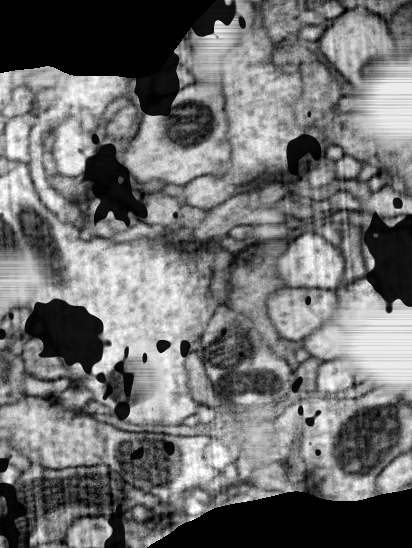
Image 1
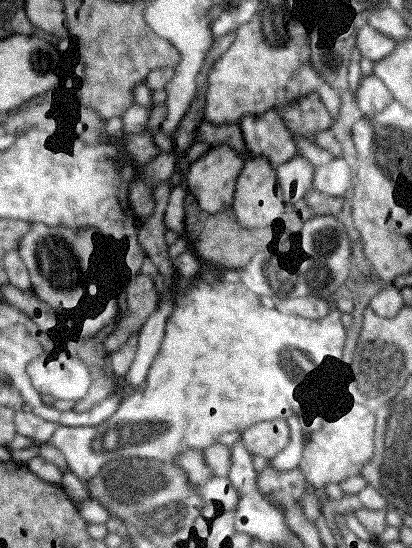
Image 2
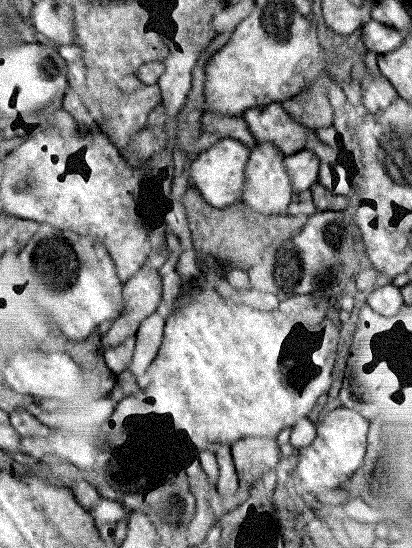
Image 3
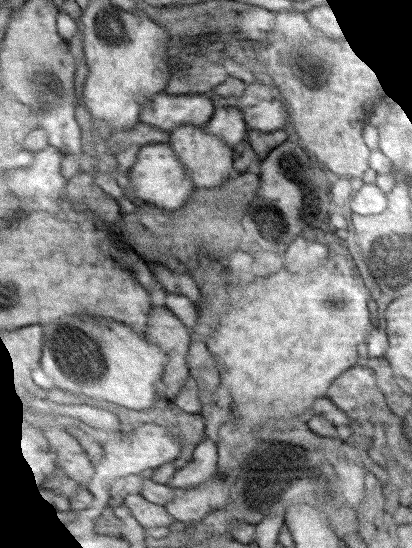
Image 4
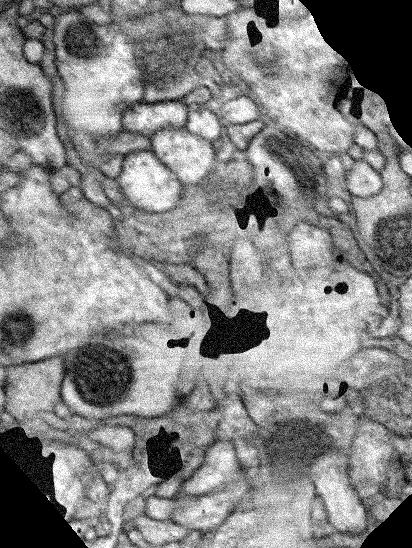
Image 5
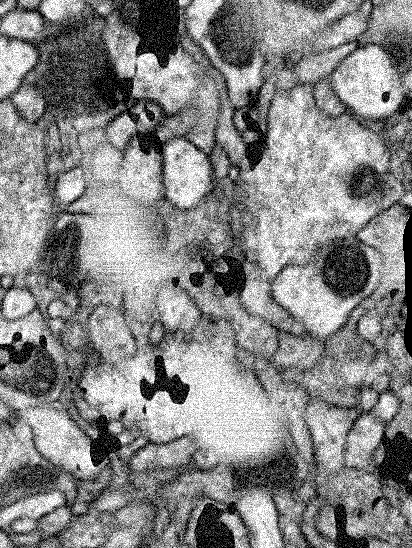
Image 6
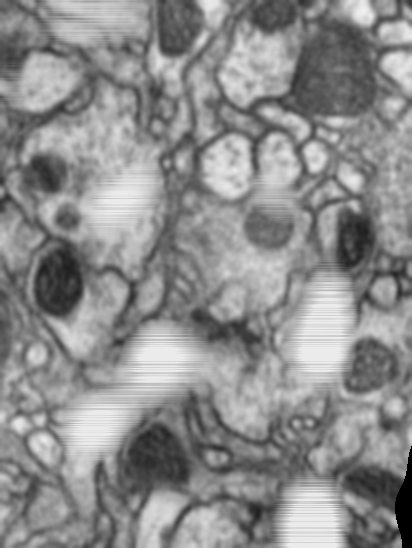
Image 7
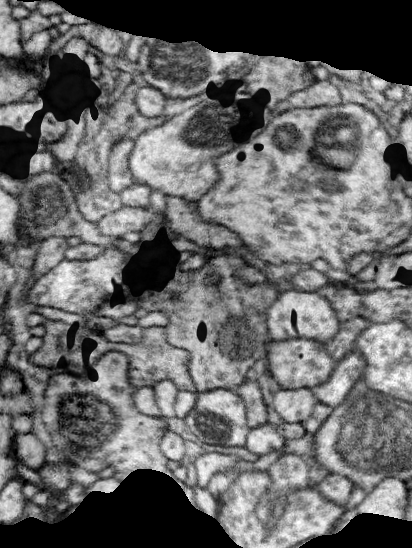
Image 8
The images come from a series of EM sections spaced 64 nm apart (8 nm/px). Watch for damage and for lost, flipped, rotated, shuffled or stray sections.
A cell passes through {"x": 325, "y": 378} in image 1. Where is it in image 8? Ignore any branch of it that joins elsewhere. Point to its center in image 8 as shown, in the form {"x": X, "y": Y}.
{"x": 264, "y": 440}

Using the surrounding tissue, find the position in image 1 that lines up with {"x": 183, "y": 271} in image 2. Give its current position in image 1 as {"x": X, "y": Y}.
{"x": 204, "y": 253}

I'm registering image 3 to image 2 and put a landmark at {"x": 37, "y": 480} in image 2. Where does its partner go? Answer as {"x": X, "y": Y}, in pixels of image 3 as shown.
{"x": 45, "y": 487}

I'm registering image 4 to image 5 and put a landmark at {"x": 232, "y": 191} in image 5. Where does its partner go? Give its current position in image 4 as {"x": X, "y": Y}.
{"x": 240, "y": 204}

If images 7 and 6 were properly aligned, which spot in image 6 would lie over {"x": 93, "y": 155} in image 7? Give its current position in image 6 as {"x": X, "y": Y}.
{"x": 308, "y": 163}

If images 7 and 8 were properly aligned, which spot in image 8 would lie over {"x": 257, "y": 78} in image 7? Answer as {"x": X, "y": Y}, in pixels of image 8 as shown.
{"x": 389, "y": 358}

